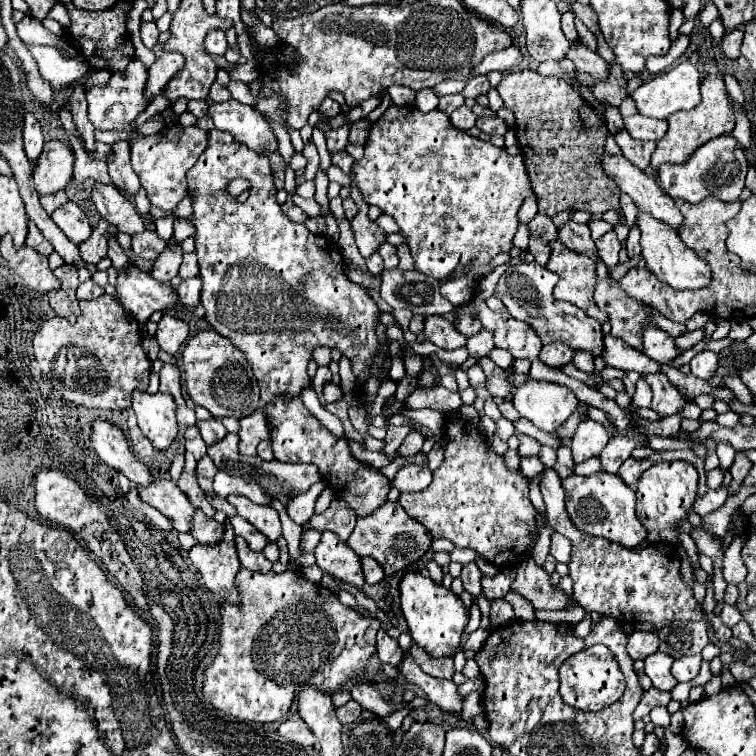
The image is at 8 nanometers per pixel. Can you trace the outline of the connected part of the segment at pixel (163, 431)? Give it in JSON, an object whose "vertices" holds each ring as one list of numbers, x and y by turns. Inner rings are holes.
{"vertices":[[136,390,132,392,132,408,142,434,154,444,154,448,166,450,178,434,174,398,164,392,148,394]]}

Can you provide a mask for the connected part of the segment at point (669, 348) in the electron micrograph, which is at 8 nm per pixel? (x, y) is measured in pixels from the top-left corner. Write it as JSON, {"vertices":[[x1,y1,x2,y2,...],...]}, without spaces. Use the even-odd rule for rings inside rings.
{"vertices":[[654,324,642,326,640,334,642,334,642,342,644,342,644,354,650,356,652,360,656,360,658,364,668,364,678,356,674,338,668,332,660,330,658,326,654,326]]}

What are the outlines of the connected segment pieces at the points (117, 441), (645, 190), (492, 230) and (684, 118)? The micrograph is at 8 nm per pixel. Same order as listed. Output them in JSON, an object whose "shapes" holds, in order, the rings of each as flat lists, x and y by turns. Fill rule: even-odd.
{"shapes":[[[94,420,92,432,92,446,102,462,122,472,134,484,148,486,152,482,148,468,132,454,124,432,116,424,110,420],[100,438,104,438,104,444,100,444]],[[606,152,602,156,602,168,618,184,618,188,634,200,638,208,644,208,644,212,672,226,674,230,680,228,684,216,680,214,676,202,660,188,660,184,654,178,646,176,624,156,610,156]],[[390,104,390,108,372,124,370,136,364,144,364,158,354,162,354,176,364,200,378,206,384,214,390,214,400,226,400,234,410,248,416,270,440,280,442,296,456,308,474,298,480,278,494,270,490,266,492,258,500,252,512,250,518,210,528,196,534,196,522,154,512,156,492,142,482,142,480,138,456,130,440,110,424,114,416,106],[470,260,476,260,476,264,468,276,448,278,458,264,468,264]],[[706,64,704,68,706,76,702,80,702,102,692,108,692,110,684,110,684,112,674,112,668,118,668,132,666,136,656,144,656,150,652,154,652,170,658,170,660,164,684,164,684,160,688,160,688,156,692,156,692,152,696,152,696,148,700,148,700,144,706,144,708,140,722,136,722,134,730,134,734,130,734,112,732,106,726,98,726,86,722,80,722,72,716,68,716,64]]]}

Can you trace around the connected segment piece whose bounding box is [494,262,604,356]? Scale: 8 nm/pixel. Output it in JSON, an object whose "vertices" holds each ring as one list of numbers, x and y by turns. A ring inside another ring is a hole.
{"vertices":[[524,262,520,266,510,266,496,286,494,296,500,298,510,312,512,318,528,324,530,328,536,328,536,334,540,336,542,344,548,342,564,342,572,350,586,350,592,356,602,356,604,352,604,334,600,332,600,324,586,316,580,308,572,306,570,302,556,300,552,296,552,290,558,282,558,276,546,270,544,266,536,262]]}

